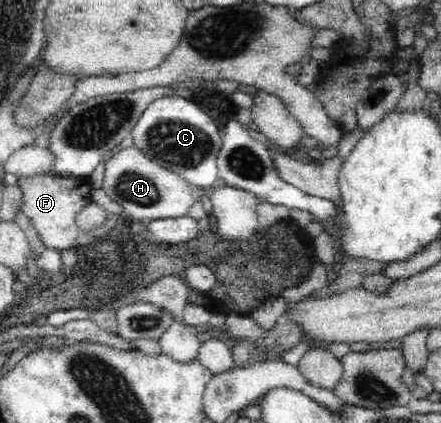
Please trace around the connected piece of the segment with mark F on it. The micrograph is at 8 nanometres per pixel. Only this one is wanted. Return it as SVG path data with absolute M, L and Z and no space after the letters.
M49 172L18 177L17 185L21 189L22 214L29 219L48 250L55 253L62 249L76 248L77 215L79 215L79 211L83 211L89 203L92 203L93 183L91 176L63 177L55 172Z

